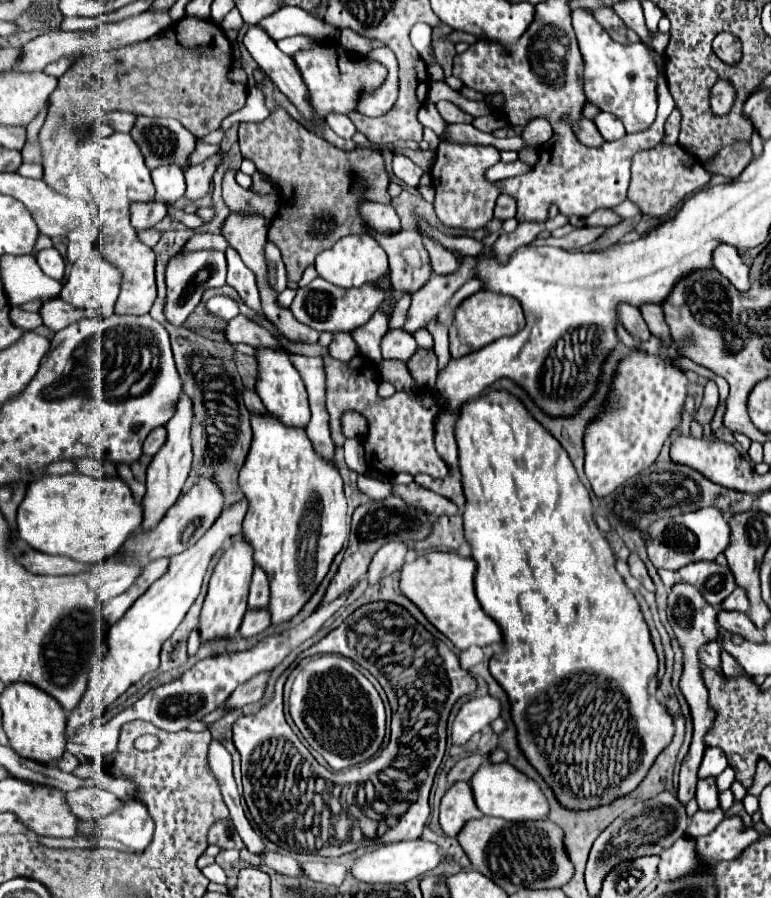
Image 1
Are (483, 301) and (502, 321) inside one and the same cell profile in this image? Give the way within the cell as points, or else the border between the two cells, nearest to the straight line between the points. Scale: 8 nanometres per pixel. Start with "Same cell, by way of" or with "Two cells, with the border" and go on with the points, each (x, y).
Same cell, by way of (491, 311)

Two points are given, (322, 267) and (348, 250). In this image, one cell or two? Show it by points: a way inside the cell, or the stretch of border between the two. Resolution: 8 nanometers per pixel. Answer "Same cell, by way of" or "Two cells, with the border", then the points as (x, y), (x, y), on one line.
Same cell, by way of (342, 258)

